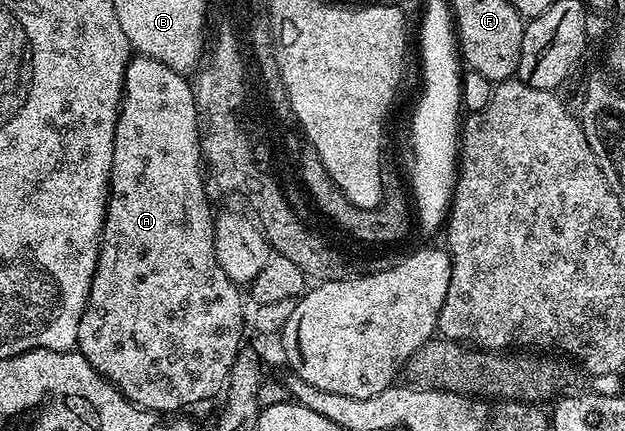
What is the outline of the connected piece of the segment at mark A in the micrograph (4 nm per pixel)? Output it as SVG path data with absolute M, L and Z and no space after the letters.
M134 54L125 70L125 91L121 95L121 111L117 115L115 125L115 149L111 161L111 177L109 178L109 200L105 206L105 220L101 230L101 244L95 277L91 281L89 300L83 309L83 317L79 321L79 337L76 350L92 365L108 383L113 383L136 405L145 411L160 413L177 413L180 407L189 407L192 403L201 403L204 399L213 399L224 392L229 382L229 370L235 357L243 349L241 338L247 331L247 307L241 304L243 291L238 284L232 283L219 269L219 261L215 257L213 244L213 221L215 211L209 208L209 195L205 192L205 179L201 176L203 158L201 152L201 135L198 127L199 112L194 95L194 84L184 74L167 65L163 61L155 61L155 57Z

